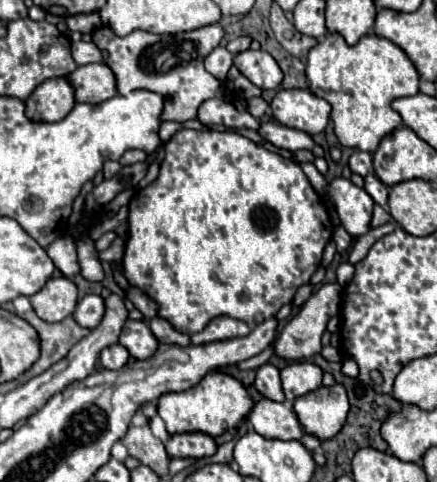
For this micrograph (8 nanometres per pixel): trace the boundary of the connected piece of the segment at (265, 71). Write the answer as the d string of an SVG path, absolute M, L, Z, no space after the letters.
M241 51L235 55L233 63L253 85L261 89L277 89L283 81L277 61L267 51Z

